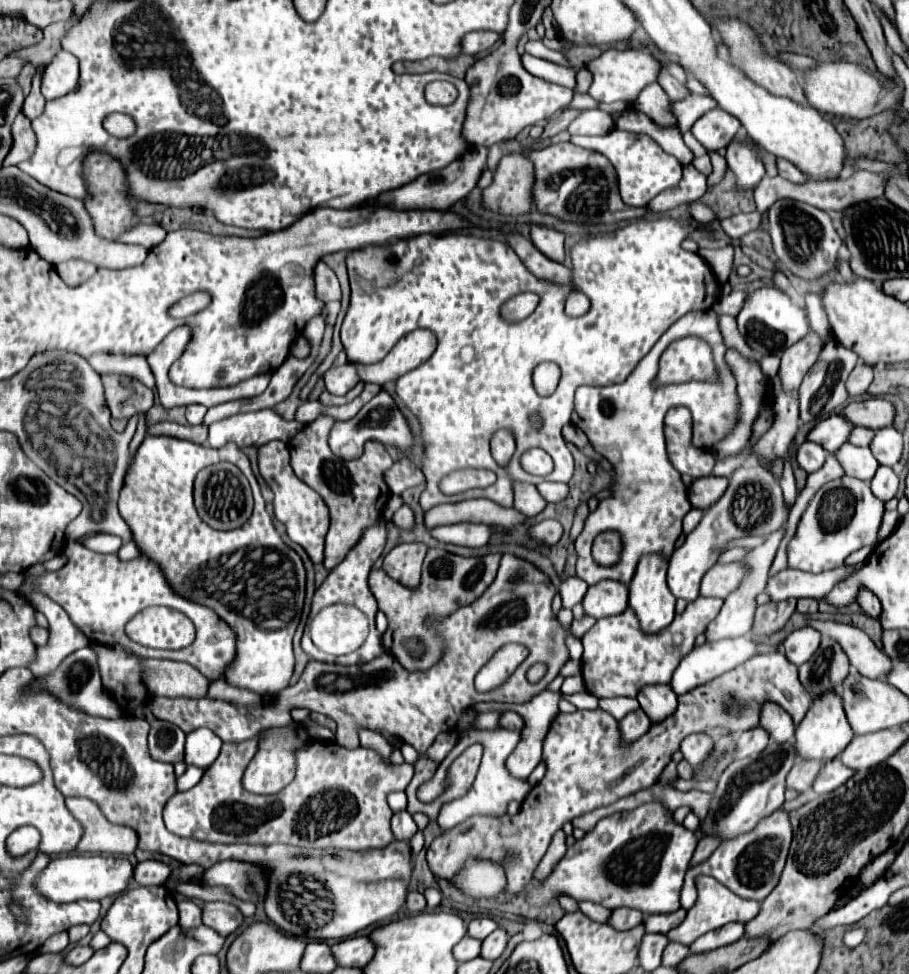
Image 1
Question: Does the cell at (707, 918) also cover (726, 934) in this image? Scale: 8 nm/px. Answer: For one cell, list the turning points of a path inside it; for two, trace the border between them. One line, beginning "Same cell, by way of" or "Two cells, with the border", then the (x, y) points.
Two cells, with the border (689, 947), (696, 939), (699, 939), (703, 934), (707, 934), (707, 932), (713, 931), (716, 927), (724, 926), (726, 923), (745, 920)

